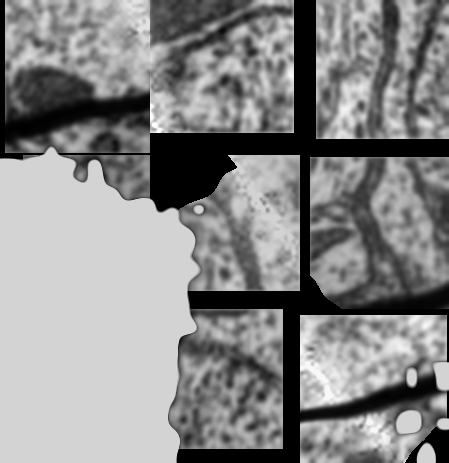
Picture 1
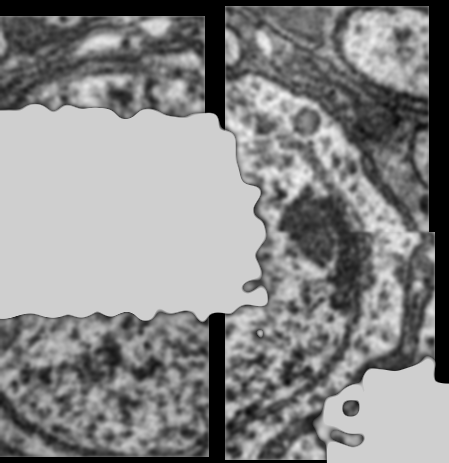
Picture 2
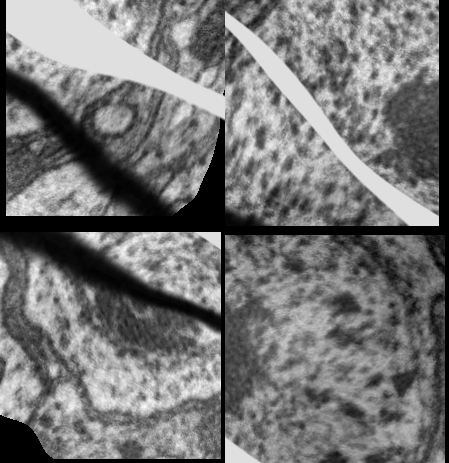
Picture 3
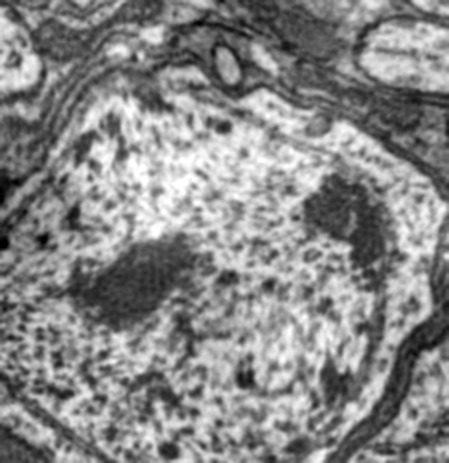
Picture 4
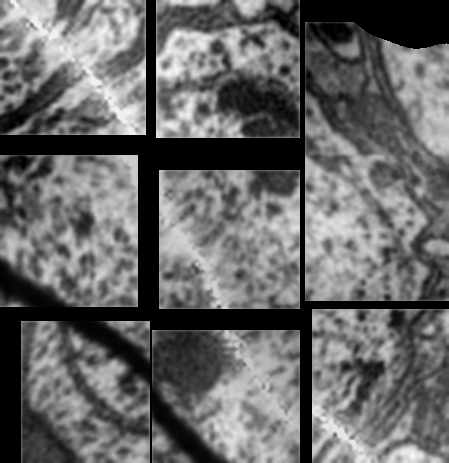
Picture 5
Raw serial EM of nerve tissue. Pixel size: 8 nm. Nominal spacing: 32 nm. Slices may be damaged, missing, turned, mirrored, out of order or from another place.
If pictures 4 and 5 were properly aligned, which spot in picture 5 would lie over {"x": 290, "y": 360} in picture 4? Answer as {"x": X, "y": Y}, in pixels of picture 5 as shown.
{"x": 107, "y": 175}

